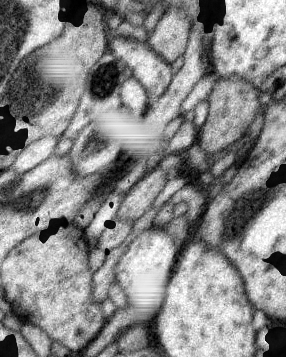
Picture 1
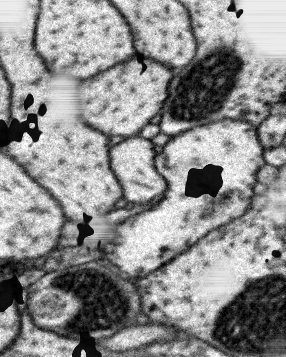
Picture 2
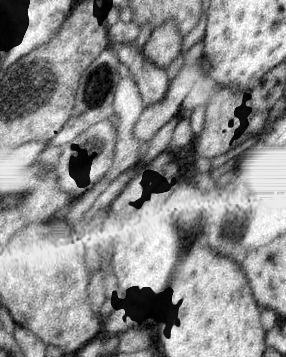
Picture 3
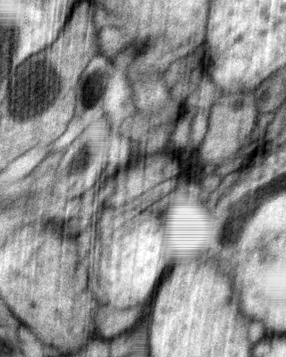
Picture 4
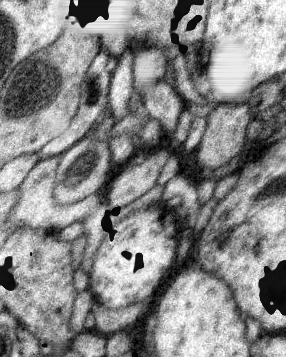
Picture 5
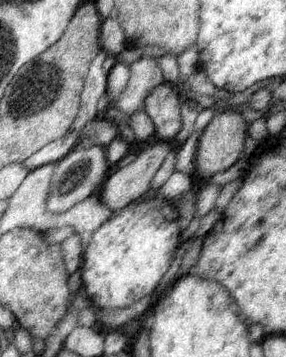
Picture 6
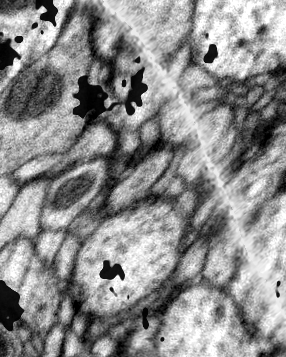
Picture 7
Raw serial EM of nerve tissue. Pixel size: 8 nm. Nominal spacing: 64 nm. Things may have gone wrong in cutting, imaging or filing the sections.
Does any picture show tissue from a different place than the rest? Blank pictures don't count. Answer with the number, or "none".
2

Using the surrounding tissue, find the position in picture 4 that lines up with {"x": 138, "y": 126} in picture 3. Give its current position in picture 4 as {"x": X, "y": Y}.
{"x": 133, "y": 126}

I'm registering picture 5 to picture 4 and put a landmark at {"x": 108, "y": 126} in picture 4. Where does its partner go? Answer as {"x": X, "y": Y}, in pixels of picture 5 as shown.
{"x": 116, "y": 122}

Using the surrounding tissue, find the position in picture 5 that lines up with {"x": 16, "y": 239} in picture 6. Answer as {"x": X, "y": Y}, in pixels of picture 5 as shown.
{"x": 16, "y": 240}

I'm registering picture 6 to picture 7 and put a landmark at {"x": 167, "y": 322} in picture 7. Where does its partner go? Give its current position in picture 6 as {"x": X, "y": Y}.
{"x": 156, "y": 324}

